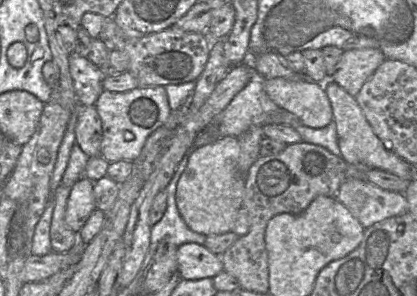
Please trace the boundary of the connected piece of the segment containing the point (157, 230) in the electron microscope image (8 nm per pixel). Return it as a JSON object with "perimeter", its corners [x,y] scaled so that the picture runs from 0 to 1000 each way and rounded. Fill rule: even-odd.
{"perimeter":[[[448,524],[424,557],[417,591],[396,635],[400,699],[388,736],[362,767],[360,818],[408,814],[424,834],[444,821],[489,828],[494,797],[460,780],[441,750],[422,693],[422,632],[448,557]]]}

